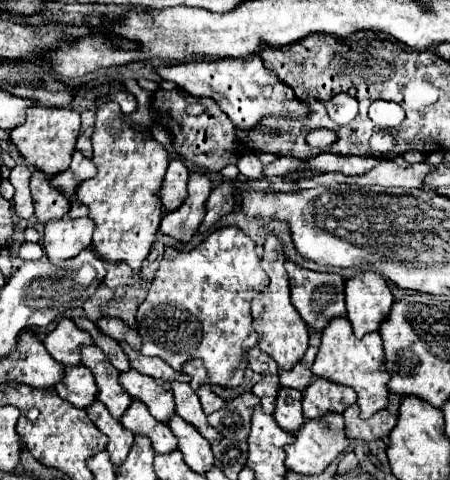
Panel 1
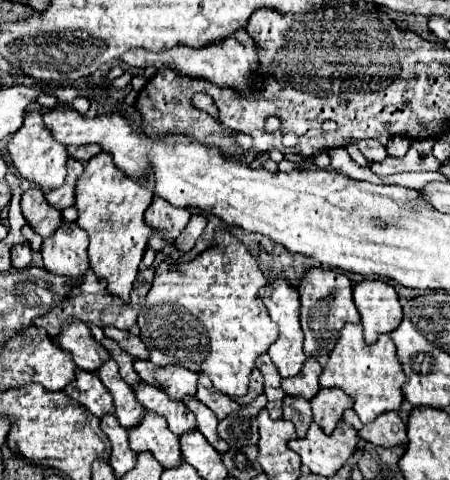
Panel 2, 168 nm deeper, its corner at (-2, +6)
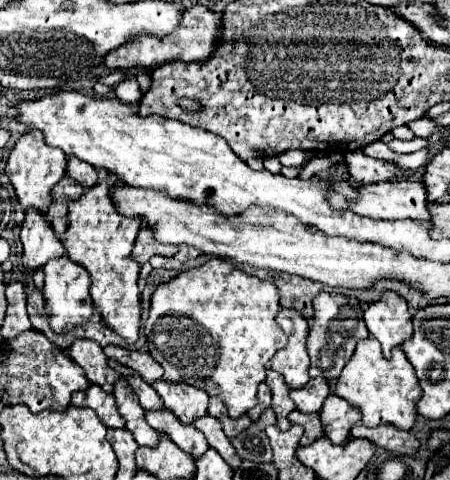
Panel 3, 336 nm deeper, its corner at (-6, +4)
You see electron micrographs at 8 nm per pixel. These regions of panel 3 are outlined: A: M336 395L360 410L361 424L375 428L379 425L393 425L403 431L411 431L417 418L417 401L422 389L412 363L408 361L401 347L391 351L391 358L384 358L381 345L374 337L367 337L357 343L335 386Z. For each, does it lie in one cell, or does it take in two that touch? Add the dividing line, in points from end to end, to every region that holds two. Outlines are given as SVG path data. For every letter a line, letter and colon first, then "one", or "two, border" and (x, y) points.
A: one

